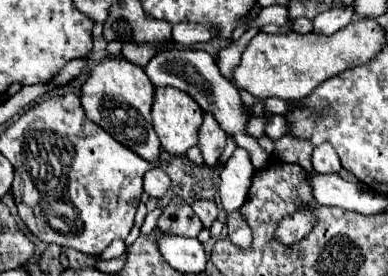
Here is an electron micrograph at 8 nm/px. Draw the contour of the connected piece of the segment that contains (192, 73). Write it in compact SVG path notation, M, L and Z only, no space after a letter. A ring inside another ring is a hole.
M165 50L165 52L155 54L149 60L147 76L151 78L151 82L155 86L173 86L173 88L179 88L179 90L187 92L189 96L193 96L195 102L201 106L201 110L213 114L213 118L227 132L227 136L233 138L237 146L245 148L251 154L251 162L253 162L255 170L262 170L271 163L273 155L265 152L257 144L257 138L247 132L251 114L245 110L237 86L219 72L219 66L213 60L213 56L209 56L207 52L201 52L201 50Z

